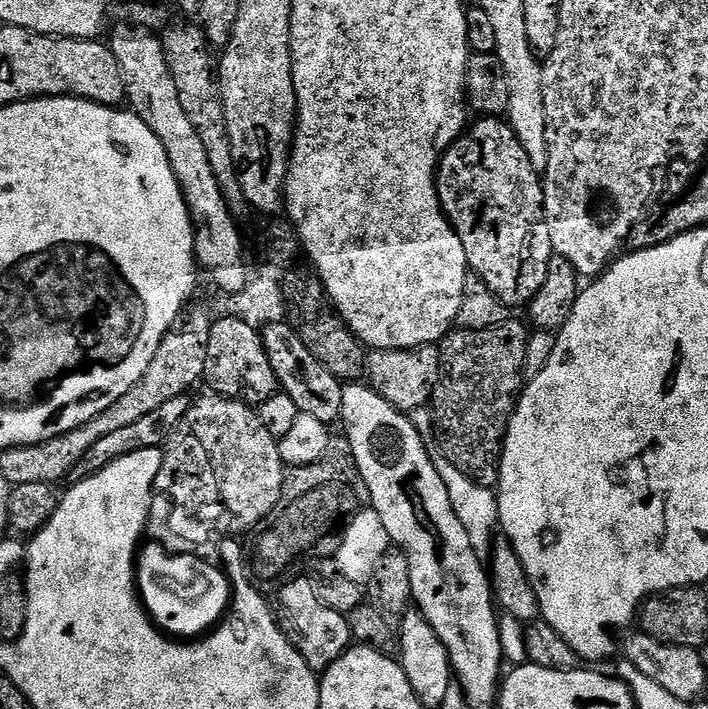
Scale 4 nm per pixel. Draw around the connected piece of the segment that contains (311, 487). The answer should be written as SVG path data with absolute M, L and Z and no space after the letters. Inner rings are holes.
M333 435L329 439L326 454L318 462L301 468L288 468L285 471L278 506L274 506L274 510L270 510L267 518L255 525L247 537L249 540L248 544L246 540L246 568L261 593L275 593L297 574L303 573L309 562L331 557L340 547L340 540L352 519L359 512L365 511L369 503L368 487L358 470L354 450L347 435L339 435Z

